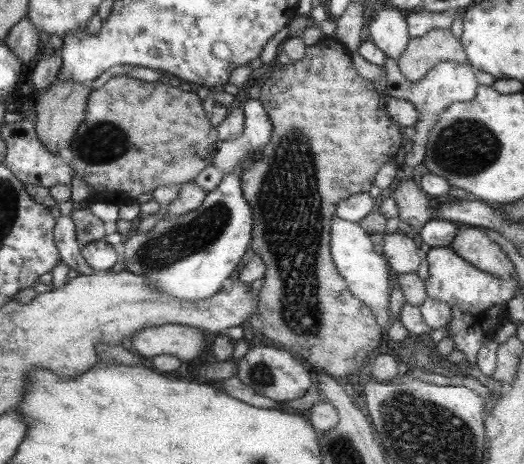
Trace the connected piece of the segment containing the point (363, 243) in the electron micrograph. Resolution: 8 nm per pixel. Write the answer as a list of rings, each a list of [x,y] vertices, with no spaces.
[[[339,217],[331,219],[330,253],[338,273],[347,282],[351,294],[368,305],[371,311],[376,311],[378,317],[386,320],[388,311],[388,291],[390,291],[390,267],[387,261],[378,255],[366,235],[365,228],[356,223],[344,221]]]

